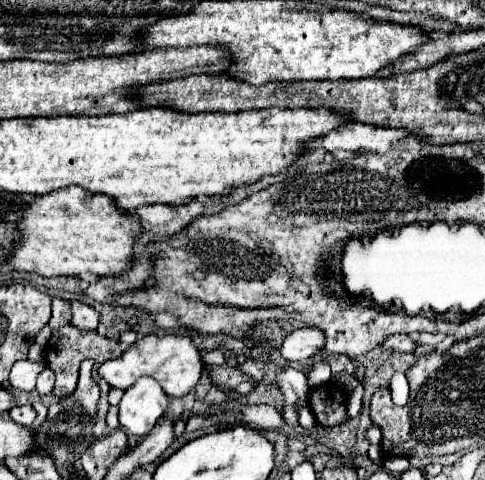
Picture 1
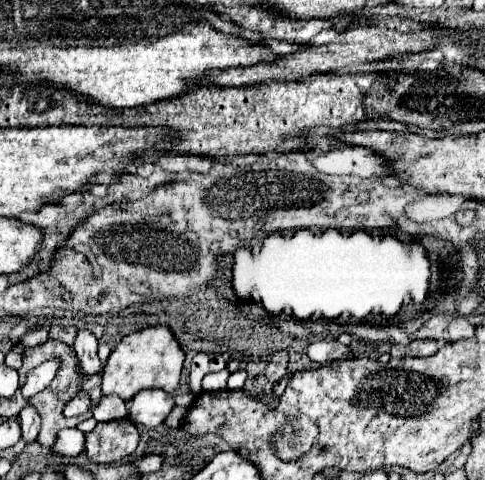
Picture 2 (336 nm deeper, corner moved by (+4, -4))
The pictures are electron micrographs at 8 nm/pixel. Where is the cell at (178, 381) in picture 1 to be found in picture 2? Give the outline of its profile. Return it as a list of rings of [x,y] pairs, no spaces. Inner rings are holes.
[[[166,325],[146,327],[142,331],[134,331],[126,335],[116,349],[110,353],[104,373],[102,373],[102,393],[118,395],[124,401],[130,401],[142,389],[164,389],[166,393],[174,393],[184,367],[184,351],[180,349],[174,333]]]

